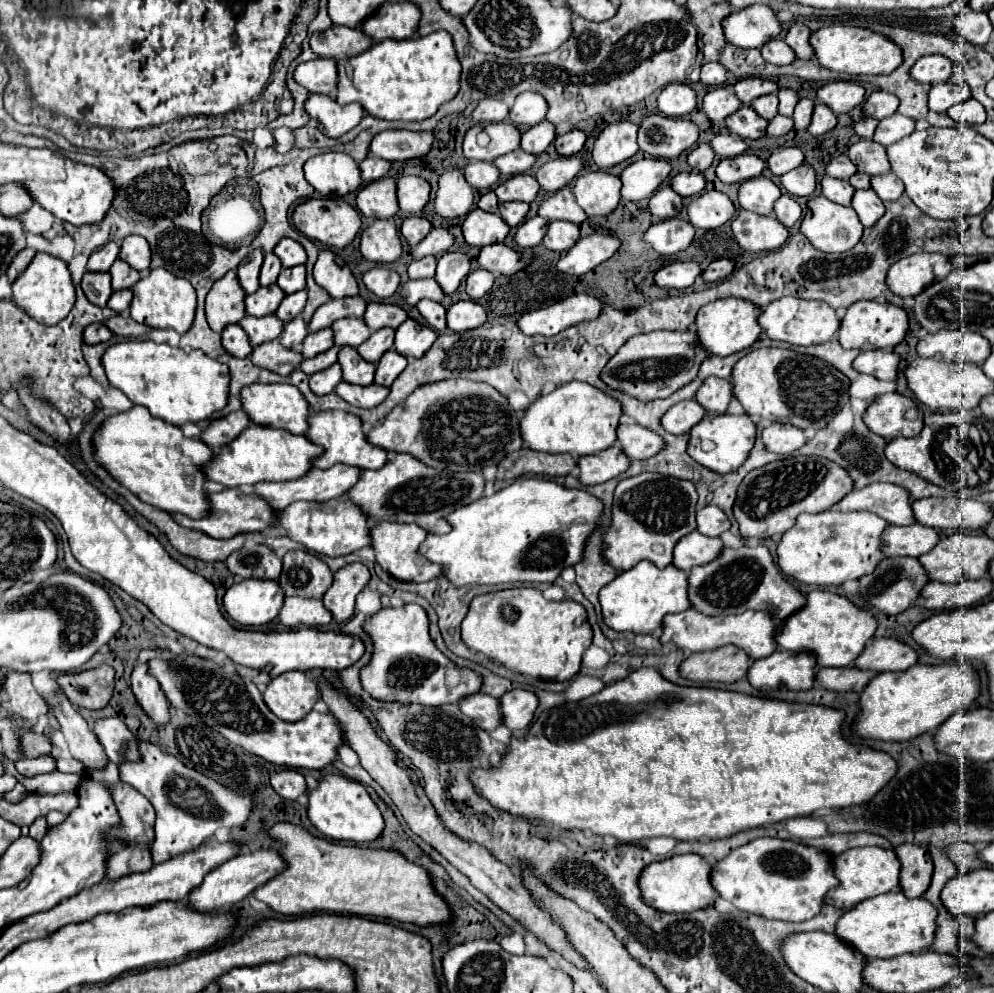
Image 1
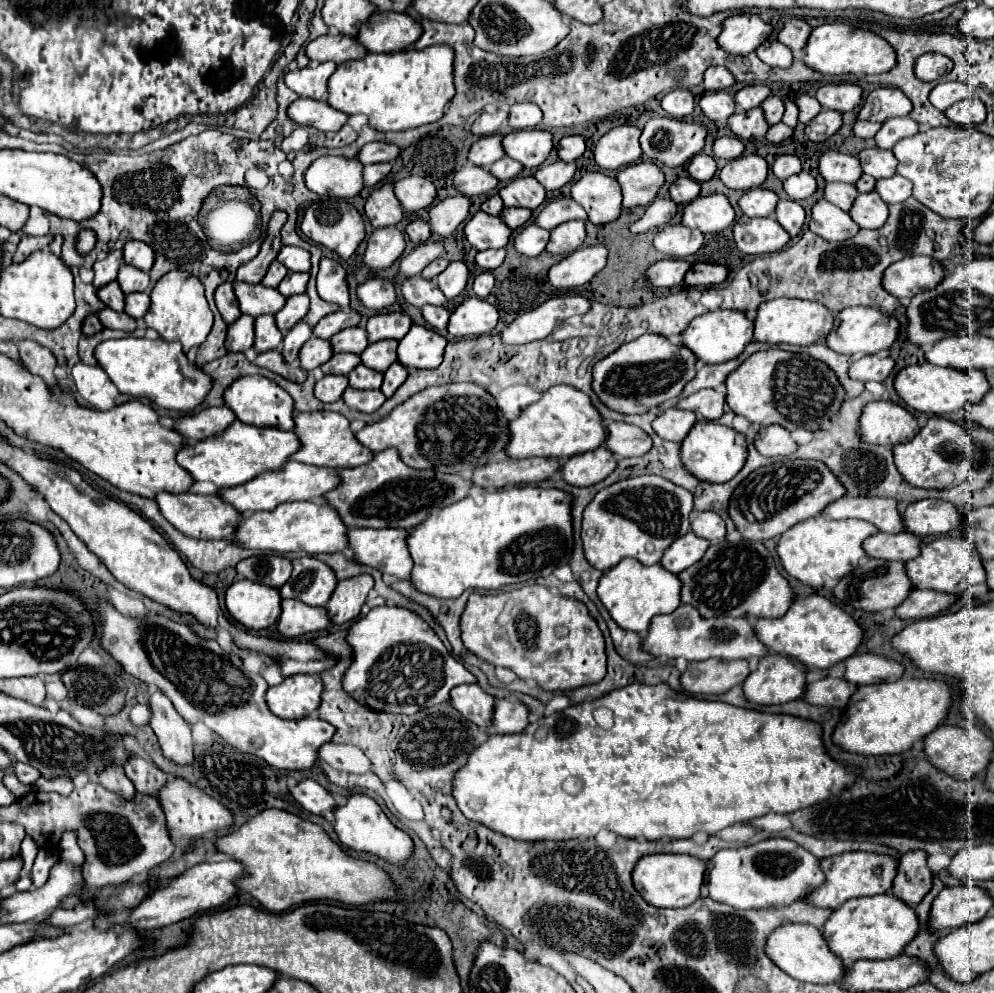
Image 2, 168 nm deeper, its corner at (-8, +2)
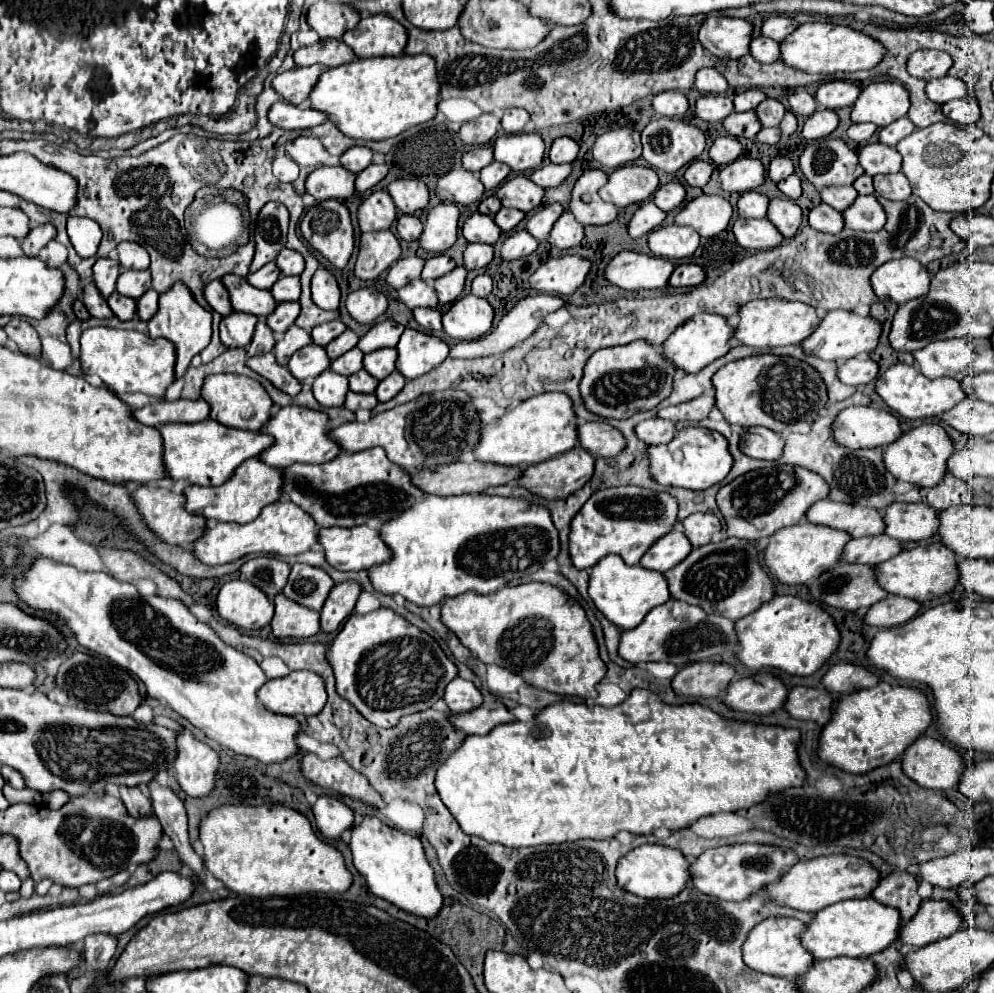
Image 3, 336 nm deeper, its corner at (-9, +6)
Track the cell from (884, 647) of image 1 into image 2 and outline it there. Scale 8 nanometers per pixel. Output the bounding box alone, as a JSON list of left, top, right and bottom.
[844,654,904,684]

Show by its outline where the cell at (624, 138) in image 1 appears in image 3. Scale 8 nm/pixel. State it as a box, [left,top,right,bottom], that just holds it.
[591,126,641,168]

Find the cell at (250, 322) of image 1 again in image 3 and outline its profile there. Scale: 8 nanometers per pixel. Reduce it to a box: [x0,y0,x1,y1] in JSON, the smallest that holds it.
[247,318,275,356]

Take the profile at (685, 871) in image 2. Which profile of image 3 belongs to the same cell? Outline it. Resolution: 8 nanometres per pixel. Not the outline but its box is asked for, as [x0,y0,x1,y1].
[617,846,689,898]

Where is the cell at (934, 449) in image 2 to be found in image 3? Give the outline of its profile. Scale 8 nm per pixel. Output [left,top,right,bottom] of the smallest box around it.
[885,424,955,488]

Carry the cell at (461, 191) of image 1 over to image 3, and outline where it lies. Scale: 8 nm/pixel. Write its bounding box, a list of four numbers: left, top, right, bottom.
[419,202,459,254]

